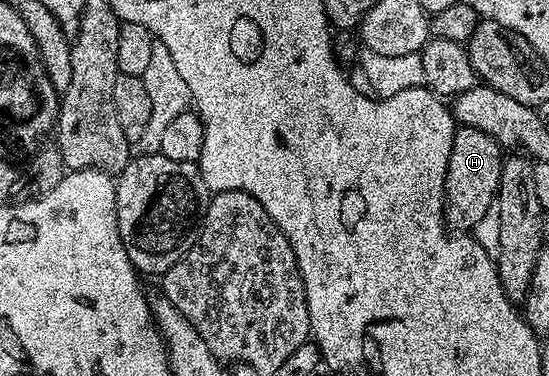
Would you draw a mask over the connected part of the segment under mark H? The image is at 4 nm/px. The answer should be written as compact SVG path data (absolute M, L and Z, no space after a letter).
M458 126L453 133L445 178L445 226L453 233L472 232L473 226L494 210L500 189L503 148L479 129Z

